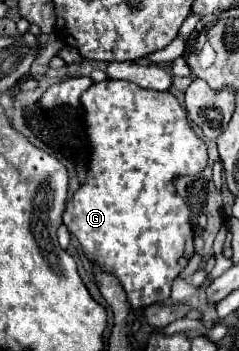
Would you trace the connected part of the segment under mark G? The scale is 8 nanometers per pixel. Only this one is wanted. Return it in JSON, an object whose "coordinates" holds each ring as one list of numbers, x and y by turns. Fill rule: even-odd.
{"coordinates":[[107,78,83,92,81,108,91,156,85,182,65,206,63,224,81,242,87,258,121,280,133,308,161,304,169,300,173,280,187,266,189,256,193,256,189,206,177,196,175,178,201,172,207,166,207,146,195,134,187,112,171,92,147,90,133,82]]}

